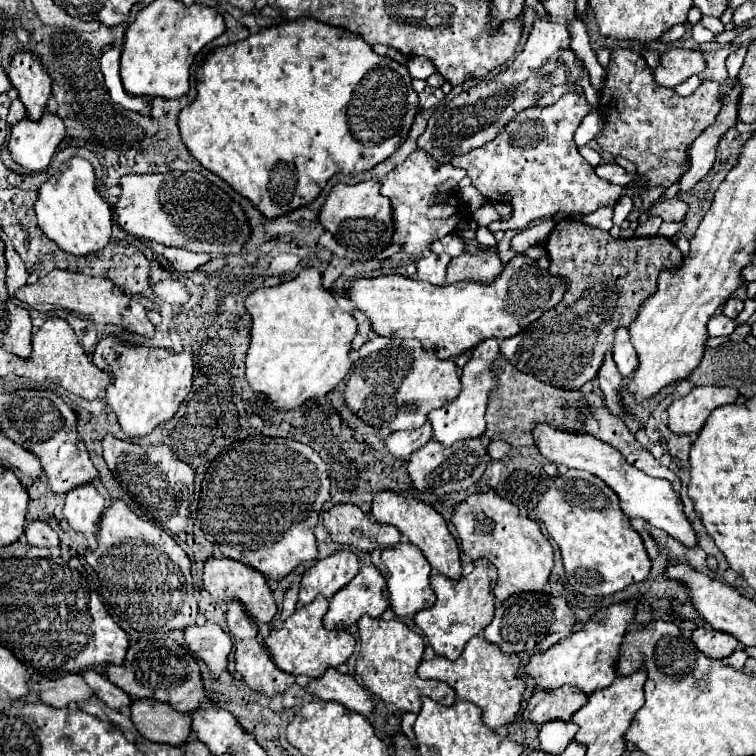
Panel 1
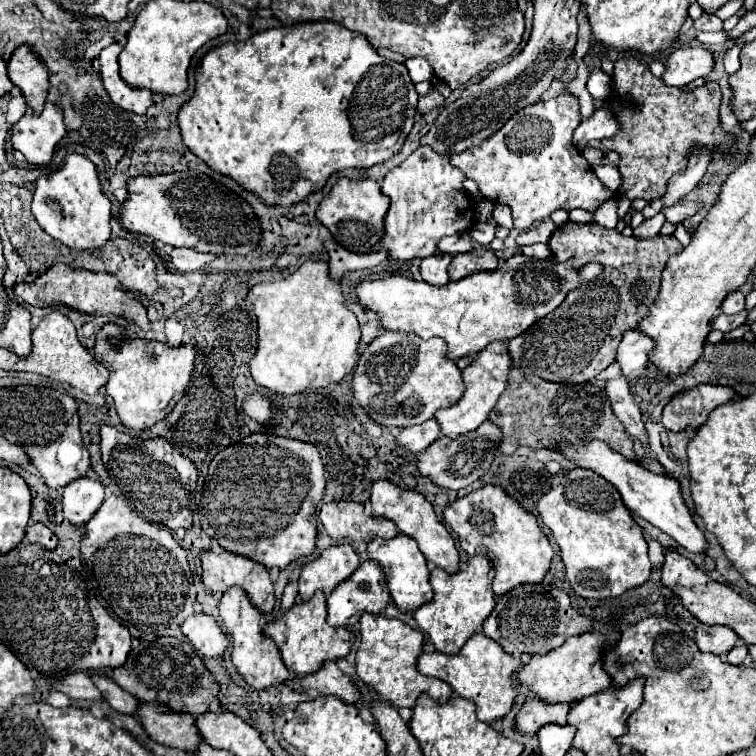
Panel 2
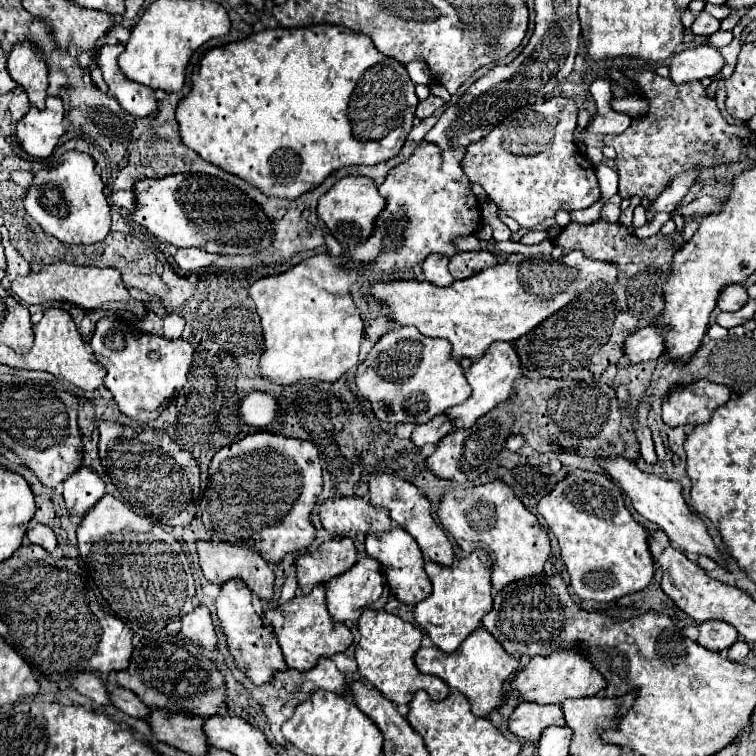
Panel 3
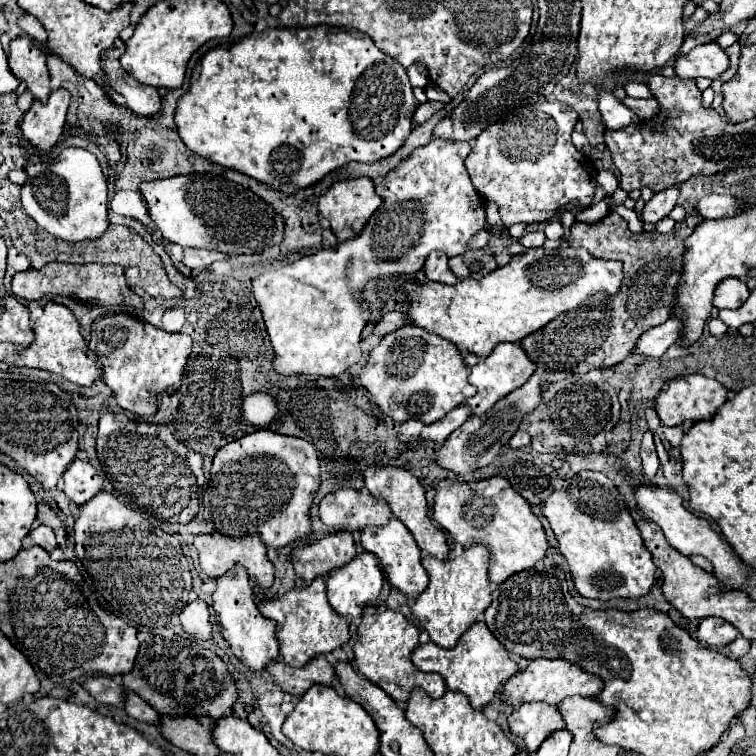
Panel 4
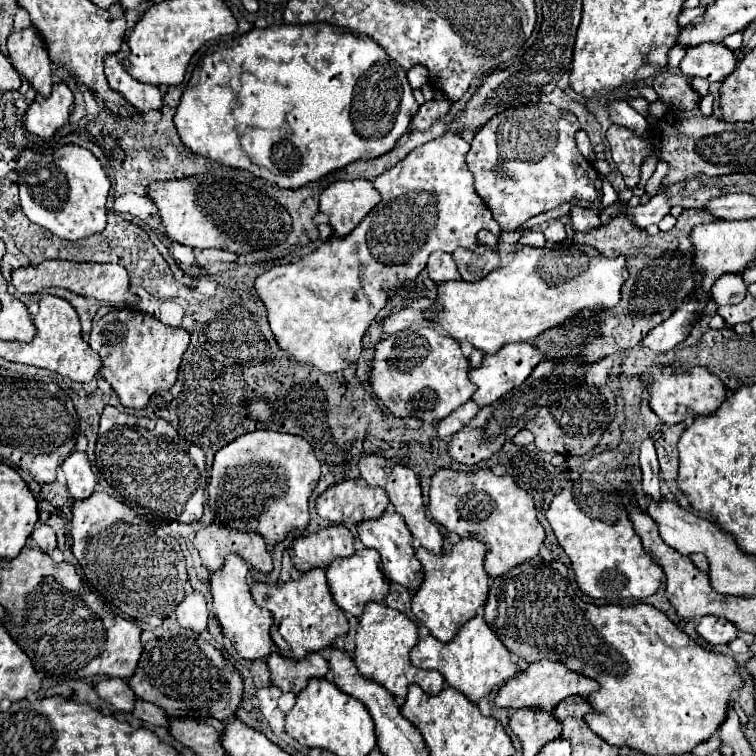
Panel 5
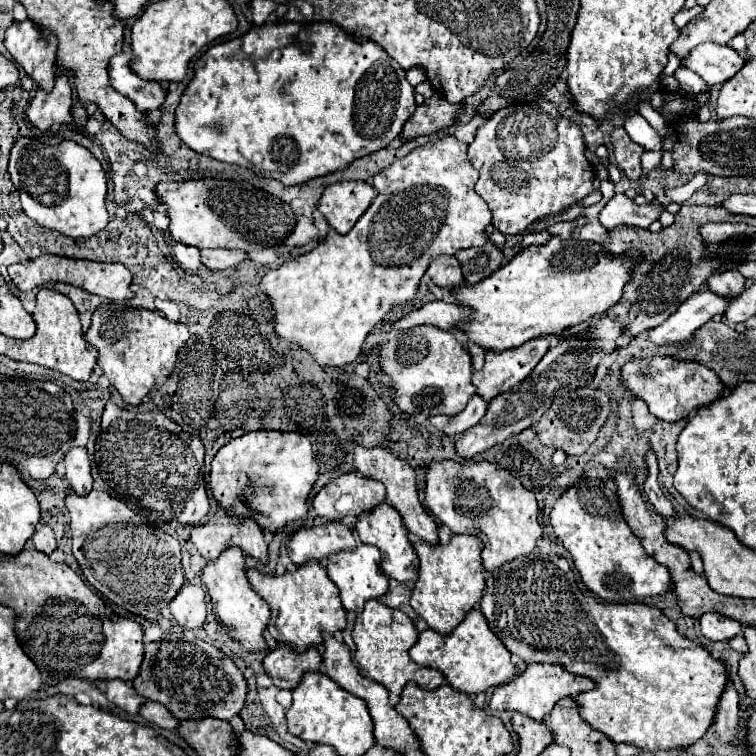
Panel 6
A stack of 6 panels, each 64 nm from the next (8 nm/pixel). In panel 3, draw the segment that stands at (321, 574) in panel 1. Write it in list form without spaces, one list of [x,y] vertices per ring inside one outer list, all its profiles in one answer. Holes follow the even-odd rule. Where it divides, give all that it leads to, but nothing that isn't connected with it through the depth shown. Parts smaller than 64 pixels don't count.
[[[332,538],[318,546],[316,552],[296,556],[298,586],[310,592],[316,584],[326,584],[330,578],[346,572],[356,562],[356,546],[352,538]]]

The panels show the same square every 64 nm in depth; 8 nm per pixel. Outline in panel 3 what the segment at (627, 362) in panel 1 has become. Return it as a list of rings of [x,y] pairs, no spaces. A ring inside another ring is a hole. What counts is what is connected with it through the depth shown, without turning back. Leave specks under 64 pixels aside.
[[[648,326],[640,332],[634,332],[628,336],[628,348],[624,348],[624,354],[630,358],[630,362],[648,362],[658,360],[664,352],[664,336],[660,328]]]

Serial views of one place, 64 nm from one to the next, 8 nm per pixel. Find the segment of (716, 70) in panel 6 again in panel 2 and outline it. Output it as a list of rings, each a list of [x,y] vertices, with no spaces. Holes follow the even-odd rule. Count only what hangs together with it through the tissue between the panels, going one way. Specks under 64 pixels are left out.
[[[702,46],[678,48],[664,60],[666,72],[662,80],[670,86],[686,86],[696,78],[702,78],[714,70],[714,54]]]

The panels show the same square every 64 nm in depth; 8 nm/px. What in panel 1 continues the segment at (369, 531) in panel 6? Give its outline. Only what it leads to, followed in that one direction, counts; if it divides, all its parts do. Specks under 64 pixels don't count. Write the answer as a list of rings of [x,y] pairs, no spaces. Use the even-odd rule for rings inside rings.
[[[402,540],[398,544],[394,544],[392,548],[374,548],[370,552],[370,556],[372,556],[372,564],[382,572],[382,576],[388,582],[390,606],[398,616],[414,616],[418,610],[434,604],[436,596],[428,582],[430,564],[428,564],[428,560],[424,560],[424,554],[412,542]]]

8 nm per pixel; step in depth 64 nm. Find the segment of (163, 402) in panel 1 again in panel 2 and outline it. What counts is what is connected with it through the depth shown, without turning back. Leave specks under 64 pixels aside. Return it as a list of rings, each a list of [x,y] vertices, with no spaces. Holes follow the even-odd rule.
[[[114,322],[104,324],[96,334],[94,358],[96,362],[104,364],[110,372],[106,382],[106,392],[112,396],[120,420],[128,428],[144,430],[162,420],[180,400],[182,392],[190,382],[196,352],[192,346],[174,348],[156,340],[128,338],[122,336],[122,332],[124,328],[120,328]]]

